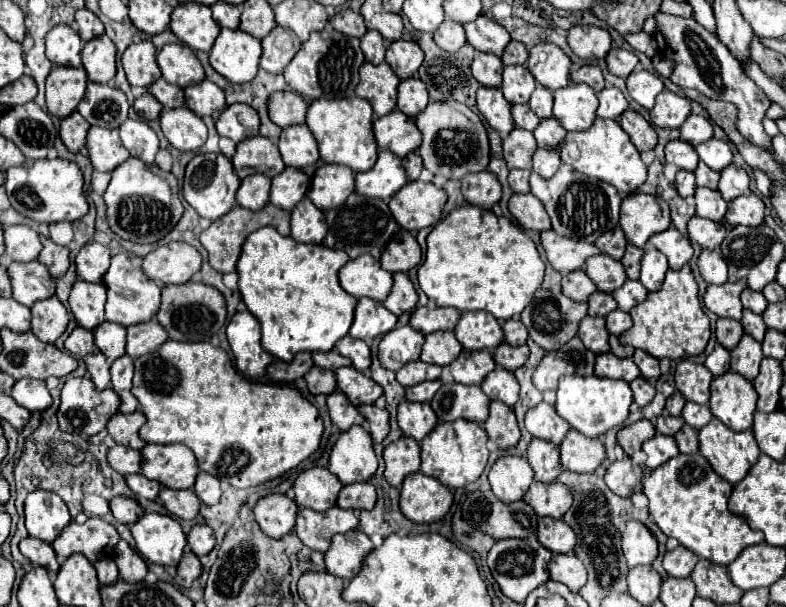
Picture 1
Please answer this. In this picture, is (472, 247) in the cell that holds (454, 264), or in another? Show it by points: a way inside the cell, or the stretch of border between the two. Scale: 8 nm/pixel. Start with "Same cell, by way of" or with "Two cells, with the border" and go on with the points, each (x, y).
Same cell, by way of (468, 260)

